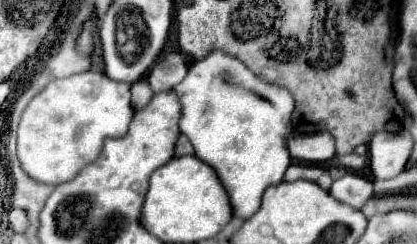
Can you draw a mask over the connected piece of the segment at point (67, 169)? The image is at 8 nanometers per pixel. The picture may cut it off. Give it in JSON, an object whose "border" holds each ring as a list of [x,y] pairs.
{"border":[[[82,72],[70,78],[52,80],[32,102],[26,106],[20,126],[18,126],[18,160],[26,174],[42,184],[58,186],[66,180],[72,180],[84,166],[92,164],[106,138],[122,138],[128,132],[132,122],[134,108],[130,104],[130,84],[108,78],[102,72]]]}

